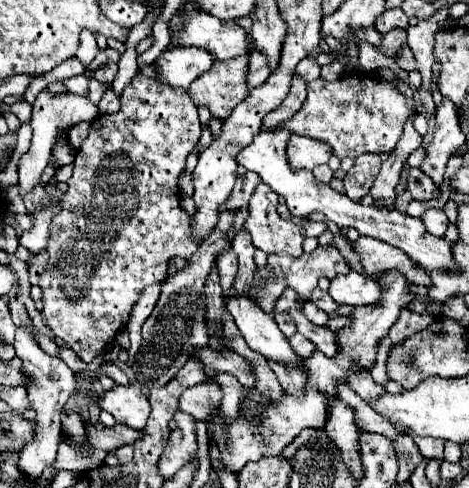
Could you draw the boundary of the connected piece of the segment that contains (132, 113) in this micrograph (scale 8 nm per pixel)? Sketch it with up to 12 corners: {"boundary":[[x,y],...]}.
{"boundary":[[135,75],[75,153],[43,317],[91,363],[171,257],[201,137]]}

